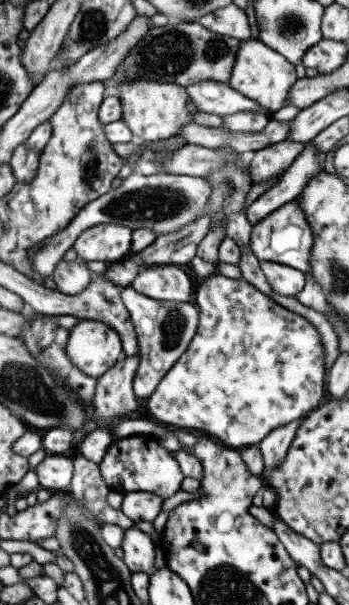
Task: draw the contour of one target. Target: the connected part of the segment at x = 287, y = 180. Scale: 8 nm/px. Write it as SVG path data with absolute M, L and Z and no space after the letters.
M308 142L294 162L282 172L281 178L248 206L245 214L247 221L251 225L256 224L273 210L296 198L304 188L305 182L320 171L322 152Z

